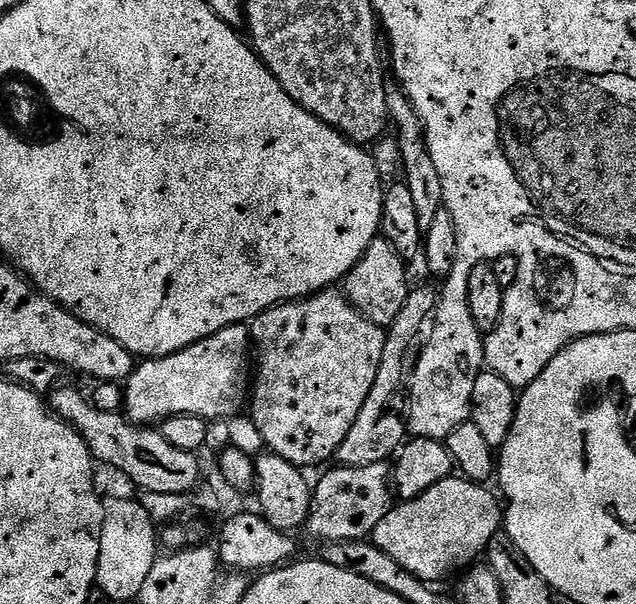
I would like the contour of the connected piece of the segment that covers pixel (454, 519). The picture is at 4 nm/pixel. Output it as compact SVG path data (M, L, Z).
M449 478L447 480L443 480L442 482L438 482L434 486L430 486L430 490L426 490L421 496L418 498L414 498L413 500L407 501L406 508L408 508L408 512L404 512L400 516L401 524L397 526L396 533L393 534L392 540L396 544L404 544L408 540L408 557L406 557L406 563L408 565L408 569L410 570L410 574L414 574L418 577L419 580L425 582L437 582L436 580L444 580L447 578L451 572L459 573L461 570L467 569L469 565L473 562L479 561L476 560L485 555L486 549L488 547L488 543L495 538L502 528L502 504L498 499L496 501L496 496L492 492L487 492L485 485L480 482L473 482L467 478L459 478L460 480L456 480L457 478Z

